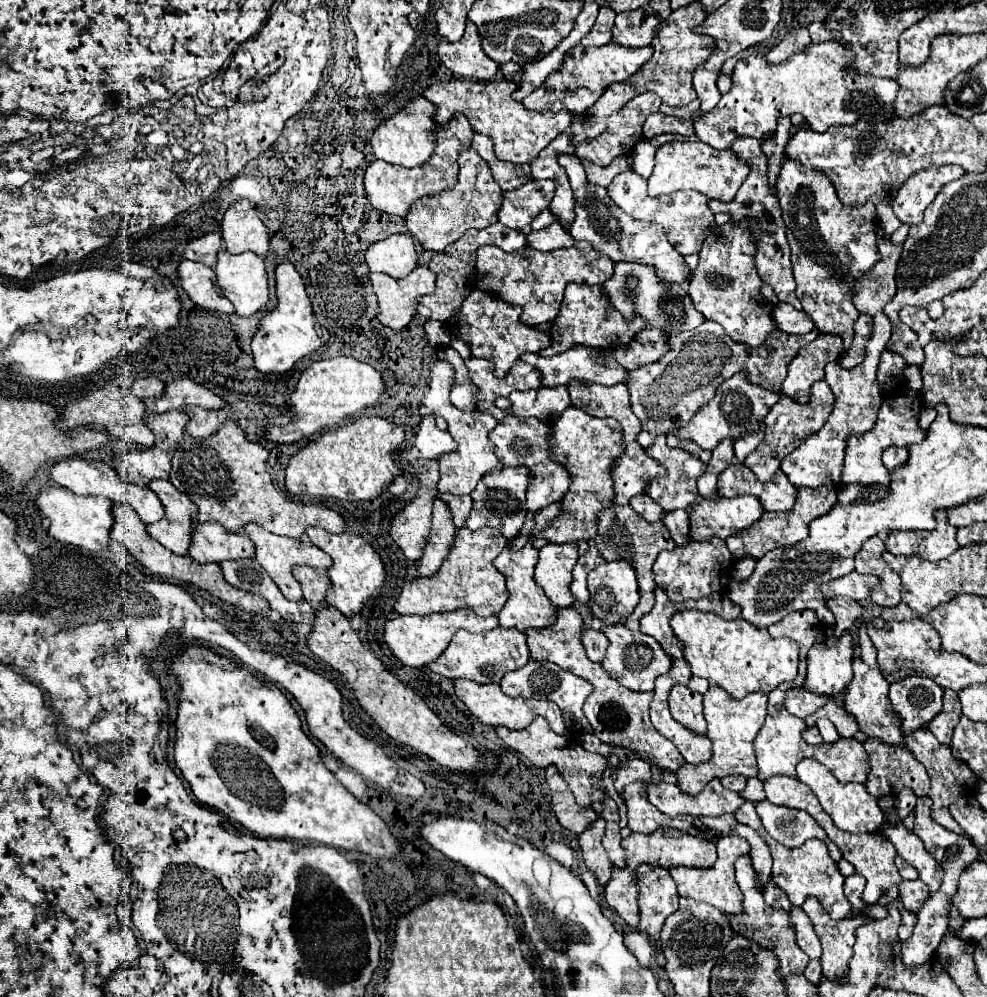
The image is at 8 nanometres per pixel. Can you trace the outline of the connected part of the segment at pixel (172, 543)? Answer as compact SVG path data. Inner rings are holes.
M152 479L148 487L158 495L164 505L164 519L146 525L148 535L172 553L186 555L190 547L190 529L194 519L192 515L196 513L194 503L168 479Z

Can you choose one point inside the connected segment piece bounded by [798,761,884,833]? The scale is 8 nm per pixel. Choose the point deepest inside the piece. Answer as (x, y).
(852, 809)

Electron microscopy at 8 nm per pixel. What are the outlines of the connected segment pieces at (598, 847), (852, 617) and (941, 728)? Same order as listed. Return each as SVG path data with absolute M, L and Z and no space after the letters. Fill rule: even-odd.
M598 817L578 837L578 843L582 849L582 857L586 861L586 867L596 875L598 883L604 887L610 881L612 865L606 861L606 851L602 849L602 833L604 833L604 821Z
M826 597L826 607L836 617L834 628L836 638L840 638L844 631L849 630L862 615L866 615L866 609L860 603L850 601L848 597Z
M944 691L944 709L938 717L934 717L930 723L928 723L928 729L932 731L932 735L944 743L944 745L950 745L950 739L952 739L952 729L956 727L958 719L962 717L961 704L958 694L954 691Z

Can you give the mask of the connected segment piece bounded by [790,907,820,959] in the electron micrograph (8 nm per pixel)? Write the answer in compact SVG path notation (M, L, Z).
M792 907L790 921L794 925L797 945L810 959L818 959L820 943L818 943L818 937L814 933L814 927L810 925L810 919L806 917L806 913L800 907Z

